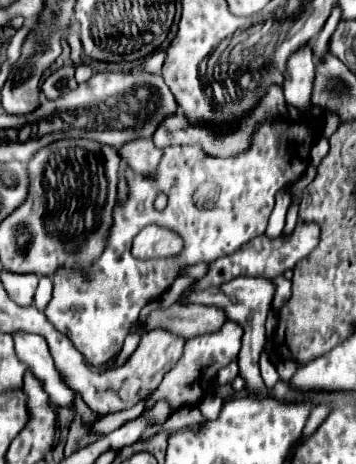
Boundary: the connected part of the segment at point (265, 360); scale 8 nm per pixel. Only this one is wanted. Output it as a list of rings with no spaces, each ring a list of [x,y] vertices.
[[[263,349],[261,351],[261,359],[259,359],[259,367],[261,367],[261,377],[263,377],[263,383],[271,389],[277,381],[279,381],[279,375],[277,375],[277,371],[275,371],[275,367],[273,367],[273,363],[269,361],[269,356],[267,355],[267,351]]]

